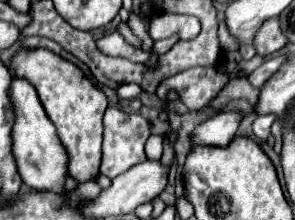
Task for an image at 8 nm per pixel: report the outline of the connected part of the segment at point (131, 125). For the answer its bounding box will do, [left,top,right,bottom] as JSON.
[100,107,150,179]

